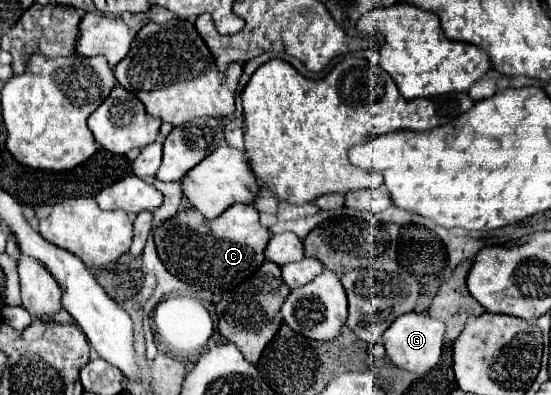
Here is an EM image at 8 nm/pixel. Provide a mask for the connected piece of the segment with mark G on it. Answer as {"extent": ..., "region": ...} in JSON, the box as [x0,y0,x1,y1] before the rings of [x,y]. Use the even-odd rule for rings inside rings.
{"extent":[383,312,445,374],"region":[[[409,312],[405,316],[399,316],[385,332],[383,332],[383,346],[387,352],[387,358],[403,368],[409,370],[413,374],[427,374],[439,360],[441,360],[441,352],[443,352],[443,334],[445,334],[445,324],[441,324],[441,320],[423,316],[423,314],[415,314]]]}

